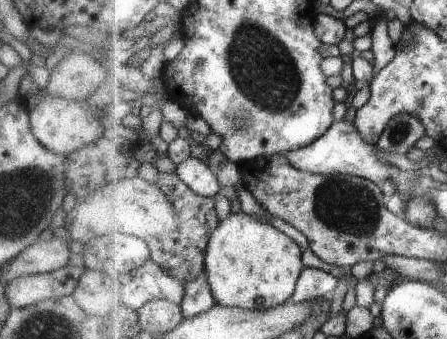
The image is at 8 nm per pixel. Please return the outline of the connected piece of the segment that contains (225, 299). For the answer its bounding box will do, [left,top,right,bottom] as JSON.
[205,212,306,310]

